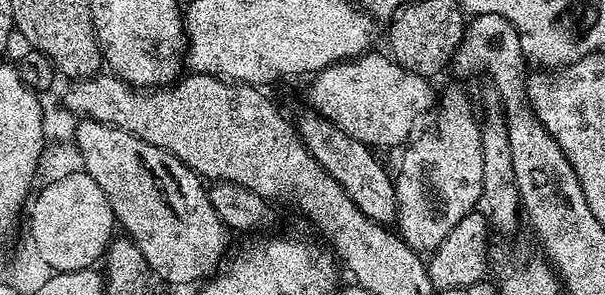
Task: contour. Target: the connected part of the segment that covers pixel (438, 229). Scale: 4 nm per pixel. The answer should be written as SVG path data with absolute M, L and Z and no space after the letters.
M450 88L443 96L441 93L433 120L434 125L423 136L415 135L405 145L398 176L396 172L393 177L398 211L396 232L419 254L433 252L464 214L479 207L484 182L482 125L465 90Z

